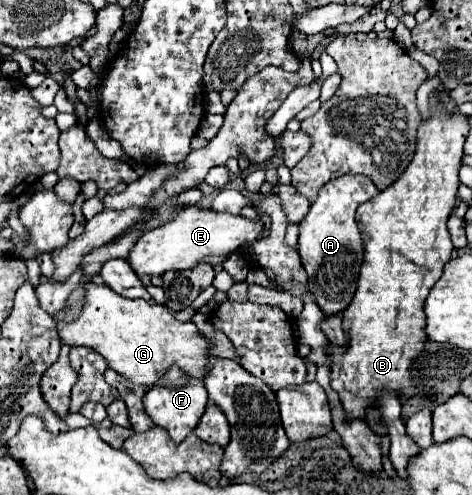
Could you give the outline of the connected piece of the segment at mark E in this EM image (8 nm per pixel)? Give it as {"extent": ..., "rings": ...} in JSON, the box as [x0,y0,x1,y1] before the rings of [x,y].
{"extent":[127,206,263,276],"rings":[[[187,206],[181,214],[175,214],[175,220],[153,228],[151,232],[143,232],[143,236],[131,248],[127,262],[137,276],[163,276],[169,270],[185,270],[199,262],[219,264],[229,258],[229,254],[237,252],[237,248],[247,242],[255,240],[263,230],[261,222],[247,220],[243,216],[233,214],[219,214],[199,206]]]}

